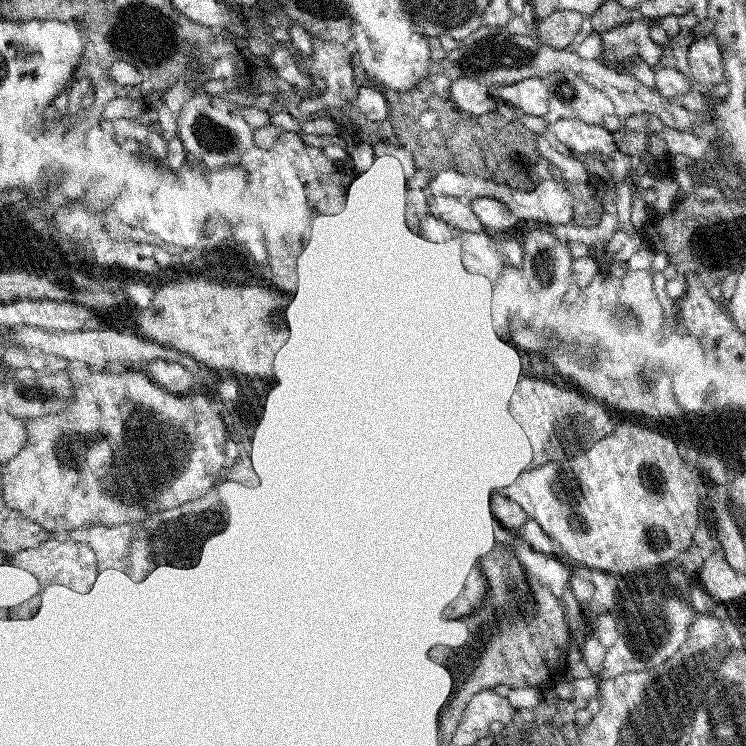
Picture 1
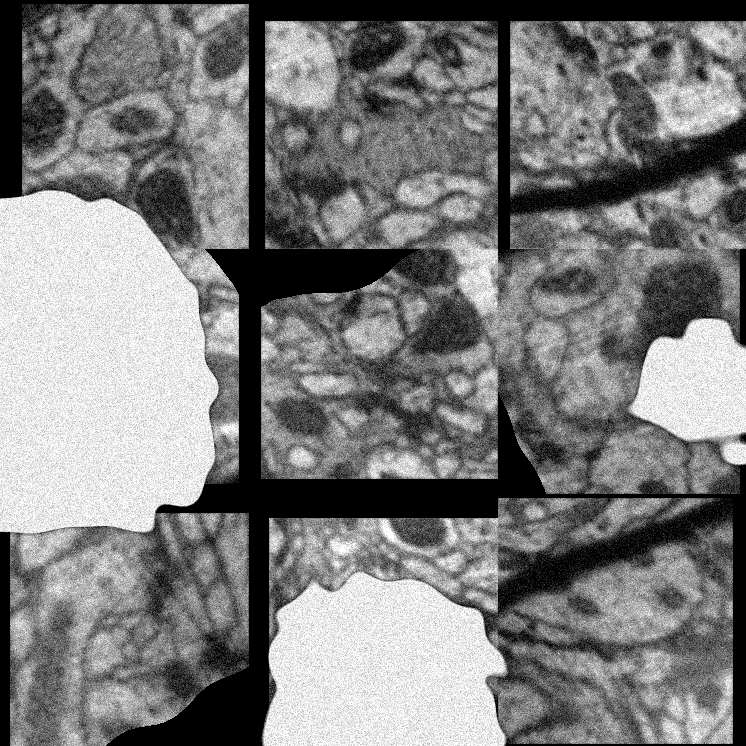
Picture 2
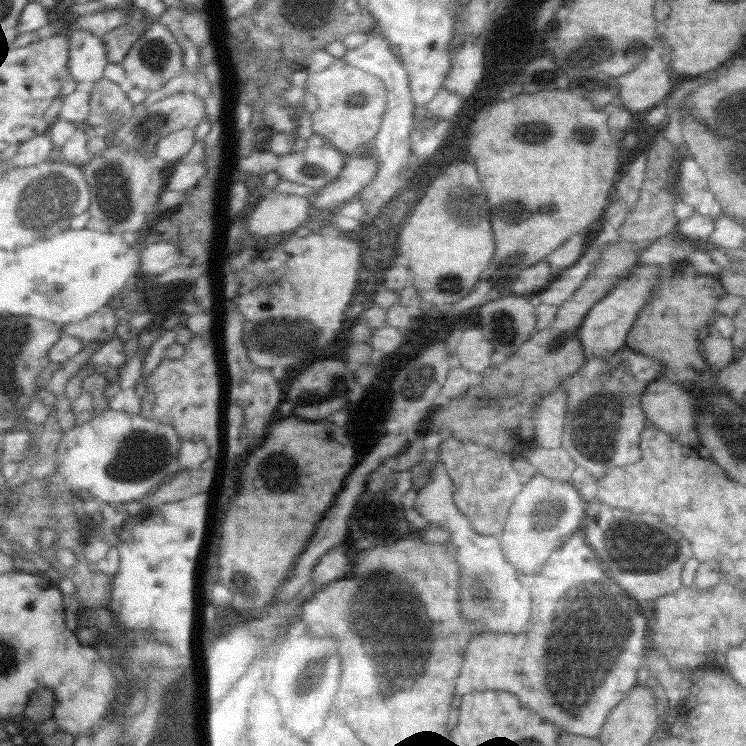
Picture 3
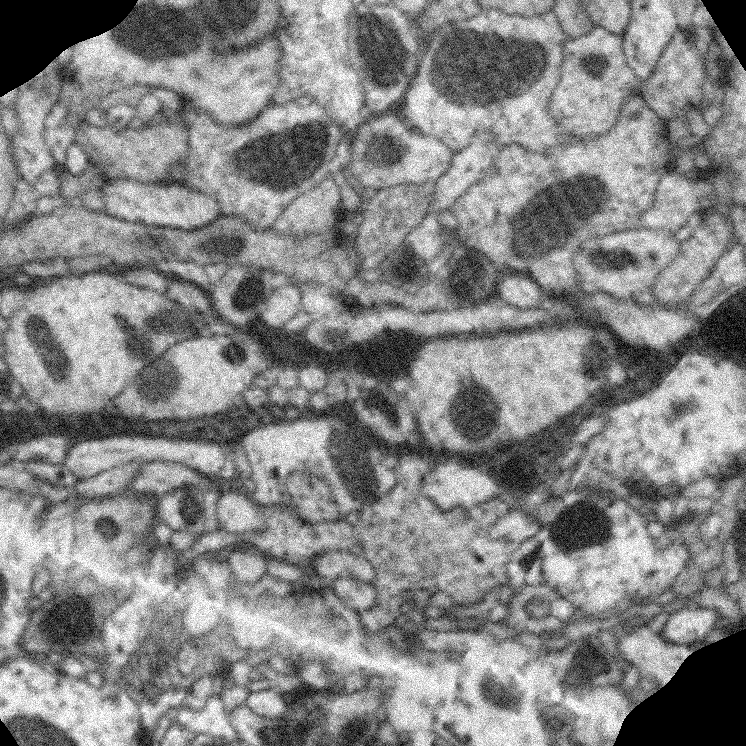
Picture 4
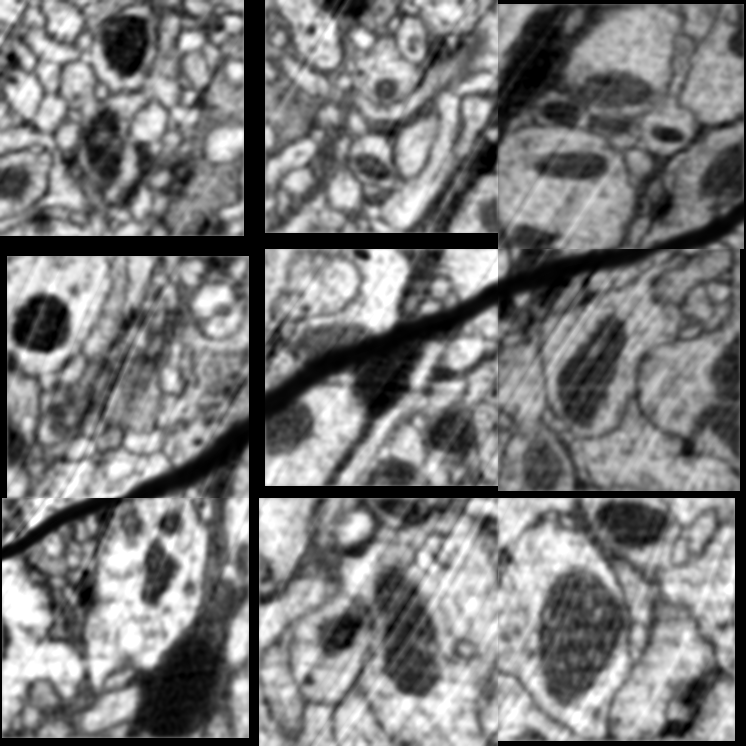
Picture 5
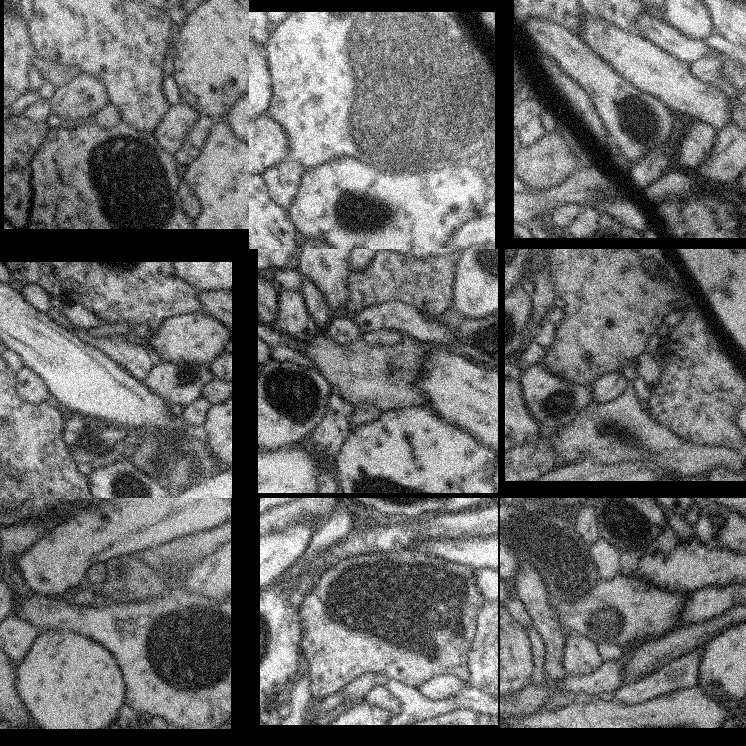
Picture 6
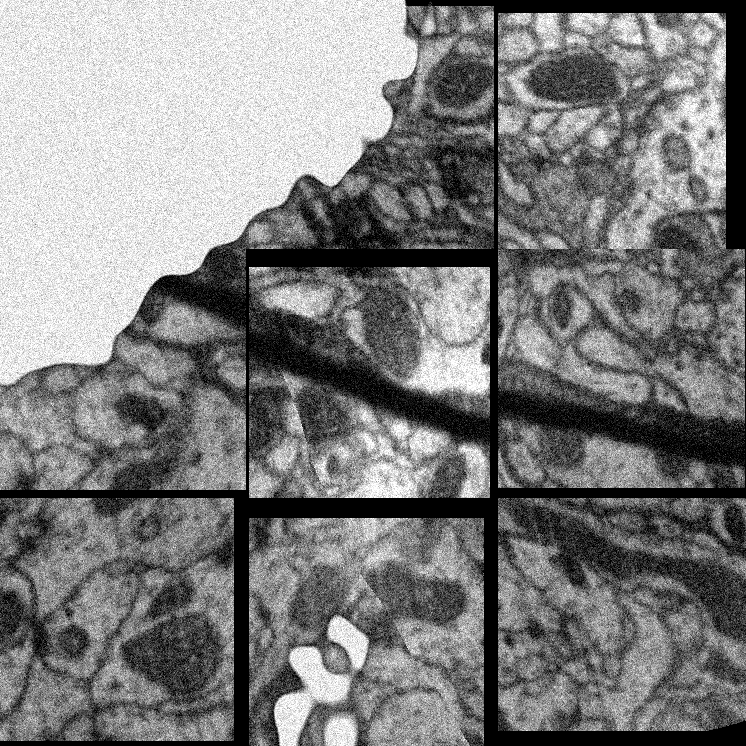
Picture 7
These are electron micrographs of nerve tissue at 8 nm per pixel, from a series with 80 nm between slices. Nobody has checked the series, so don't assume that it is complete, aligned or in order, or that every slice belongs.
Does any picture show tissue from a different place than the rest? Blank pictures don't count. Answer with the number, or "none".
6

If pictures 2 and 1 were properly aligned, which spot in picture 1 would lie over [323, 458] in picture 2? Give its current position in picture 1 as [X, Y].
[146, 81]

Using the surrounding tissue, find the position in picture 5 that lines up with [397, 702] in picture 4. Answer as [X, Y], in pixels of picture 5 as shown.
[97, 264]

